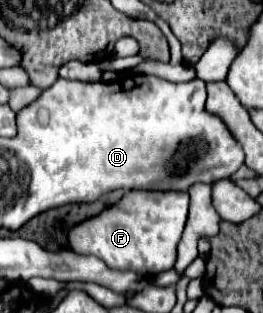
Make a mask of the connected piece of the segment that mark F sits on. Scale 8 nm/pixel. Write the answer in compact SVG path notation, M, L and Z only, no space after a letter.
M131 190L101 214L75 224L67 236L69 246L77 254L93 254L101 258L113 270L135 270L145 278L155 278L159 272L165 272L175 264L187 208L187 192Z

